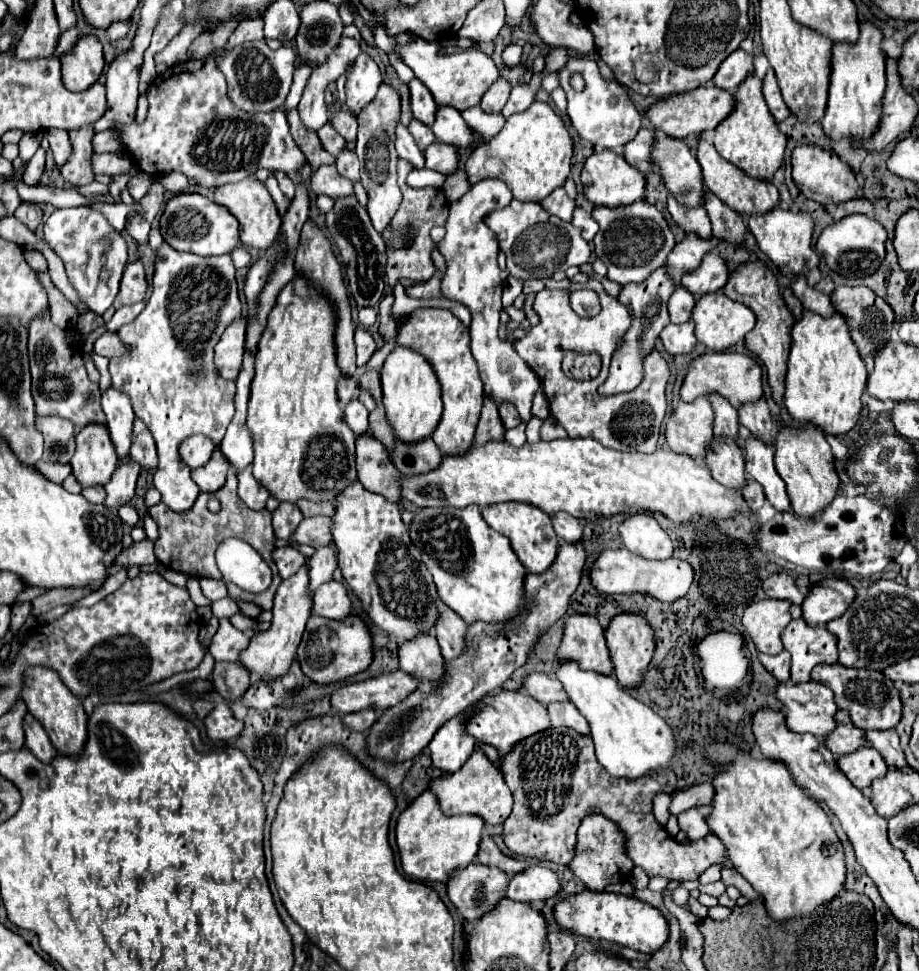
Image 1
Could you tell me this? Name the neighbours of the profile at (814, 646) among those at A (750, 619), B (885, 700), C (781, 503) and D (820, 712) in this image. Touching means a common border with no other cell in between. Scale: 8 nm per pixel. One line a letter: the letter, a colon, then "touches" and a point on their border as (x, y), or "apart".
A: touches (782, 632)
B: touches (817, 665)
C: apart
D: touches (799, 684)

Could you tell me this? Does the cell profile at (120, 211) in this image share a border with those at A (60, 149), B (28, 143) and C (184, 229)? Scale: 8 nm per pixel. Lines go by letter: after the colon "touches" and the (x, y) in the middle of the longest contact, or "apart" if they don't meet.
A: apart
B: apart
C: apart

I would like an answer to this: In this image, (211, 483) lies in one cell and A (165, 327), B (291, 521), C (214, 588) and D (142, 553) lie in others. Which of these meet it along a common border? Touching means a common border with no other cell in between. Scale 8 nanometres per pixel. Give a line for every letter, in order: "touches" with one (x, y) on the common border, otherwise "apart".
A: touches (194, 481)
B: apart
C: apart
D: apart

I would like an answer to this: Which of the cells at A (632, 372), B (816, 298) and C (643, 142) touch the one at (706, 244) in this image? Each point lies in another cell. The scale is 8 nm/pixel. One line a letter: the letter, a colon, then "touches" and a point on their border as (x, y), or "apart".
A: touches (670, 277)
B: apart
C: apart

